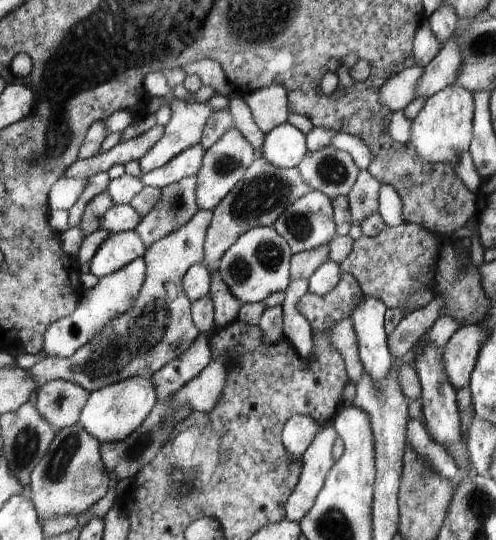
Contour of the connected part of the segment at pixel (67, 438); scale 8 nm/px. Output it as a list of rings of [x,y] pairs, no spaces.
[[[75,423],[57,431],[48,453],[30,474],[27,489],[31,493],[38,517],[44,520],[64,514],[79,516],[93,503],[102,499],[111,485],[111,477],[102,459],[101,442],[83,425]]]

